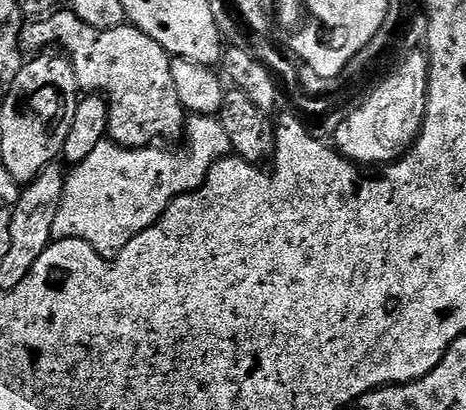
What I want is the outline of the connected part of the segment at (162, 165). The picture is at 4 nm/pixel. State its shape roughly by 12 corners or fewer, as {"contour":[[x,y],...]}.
{"contour":[[190,114],[185,155],[95,145],[66,176],[56,238],[117,258],[233,150]]}

